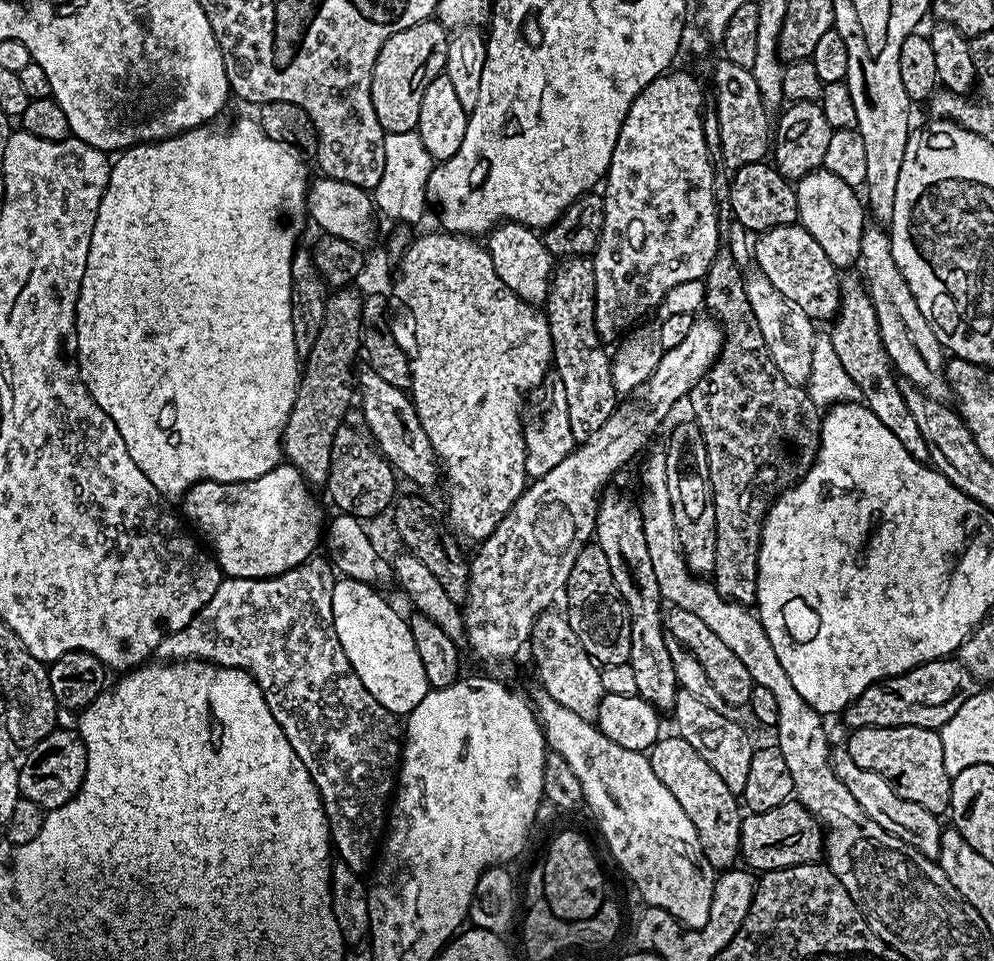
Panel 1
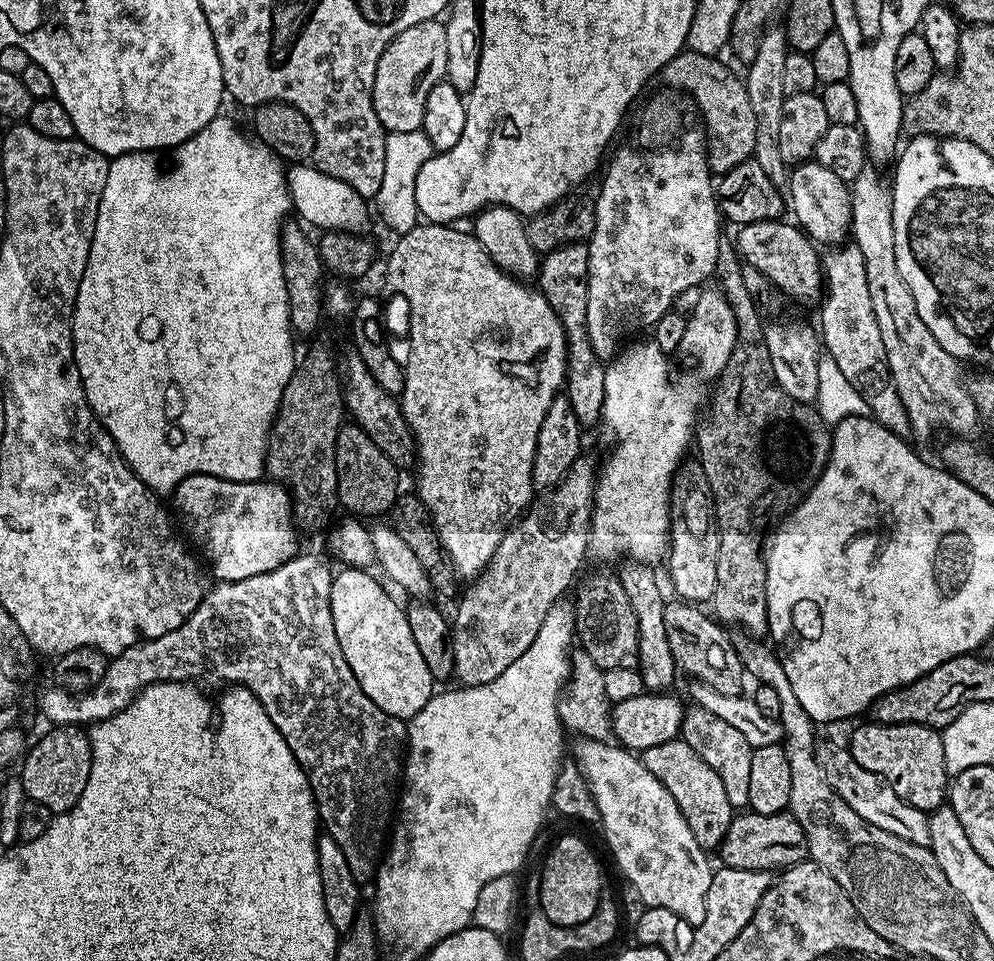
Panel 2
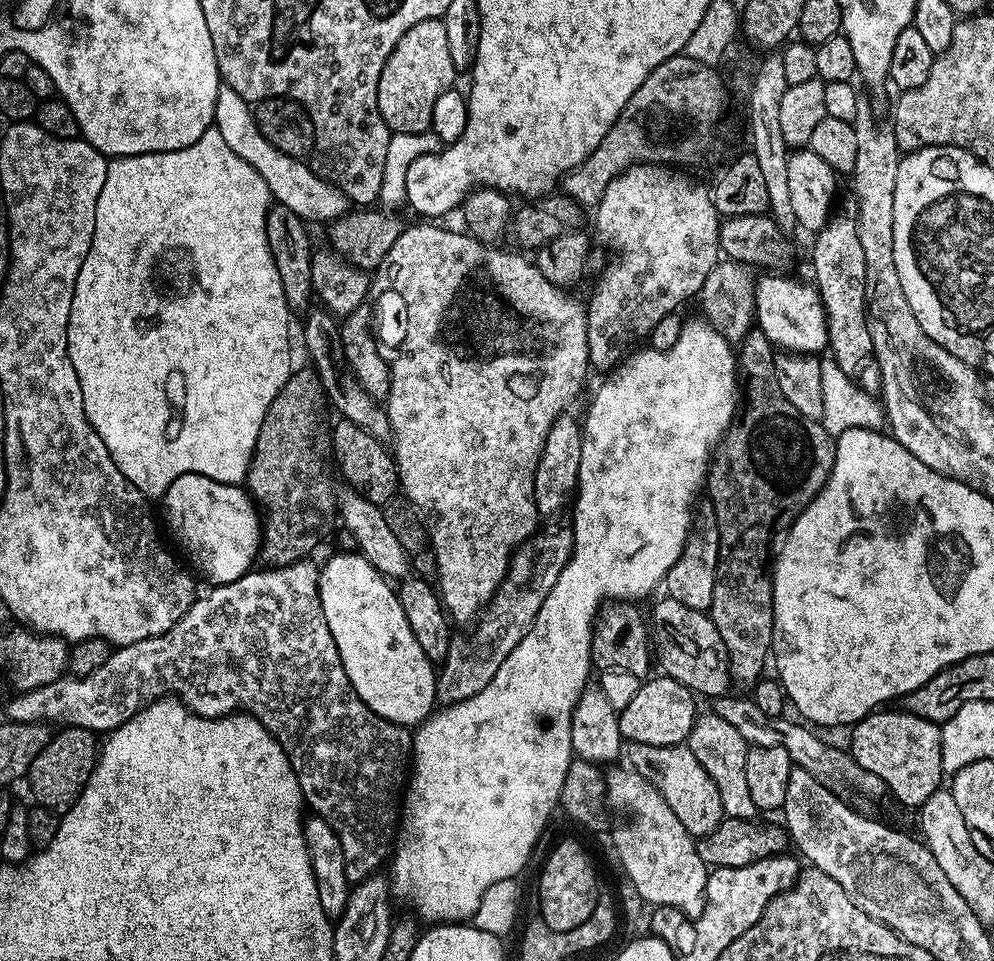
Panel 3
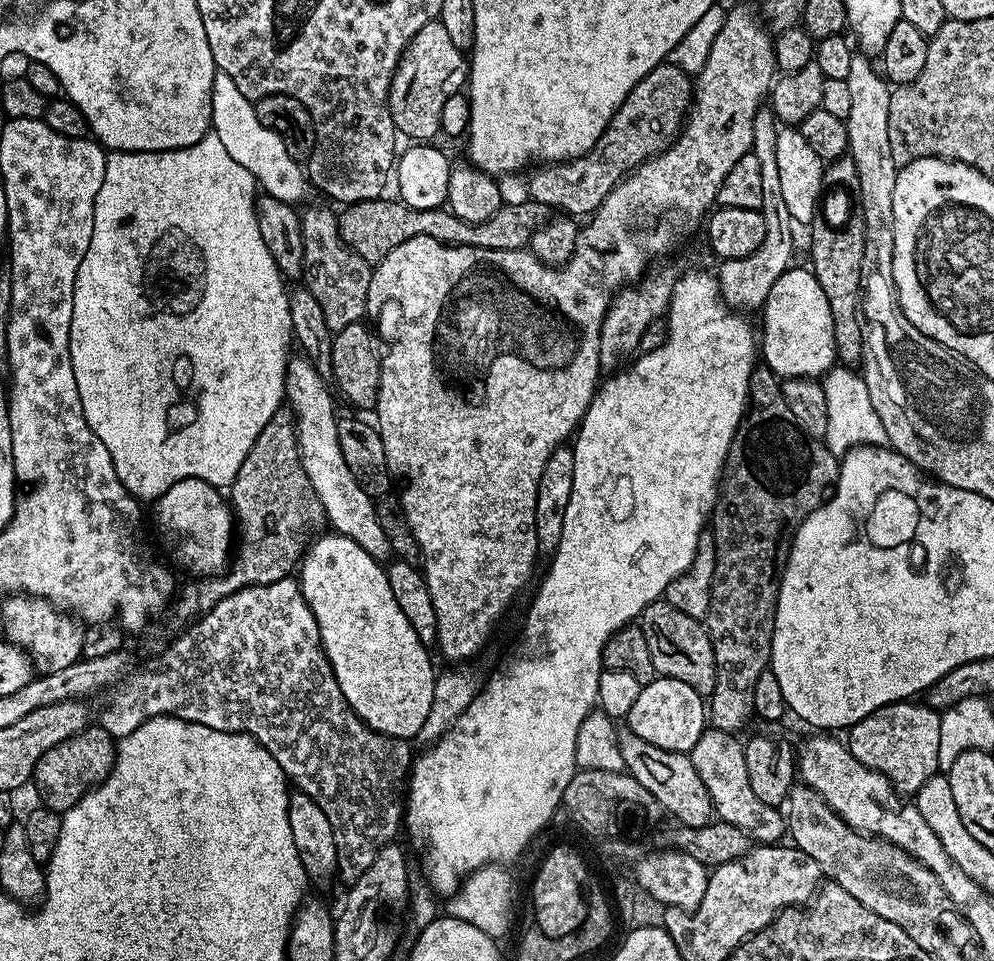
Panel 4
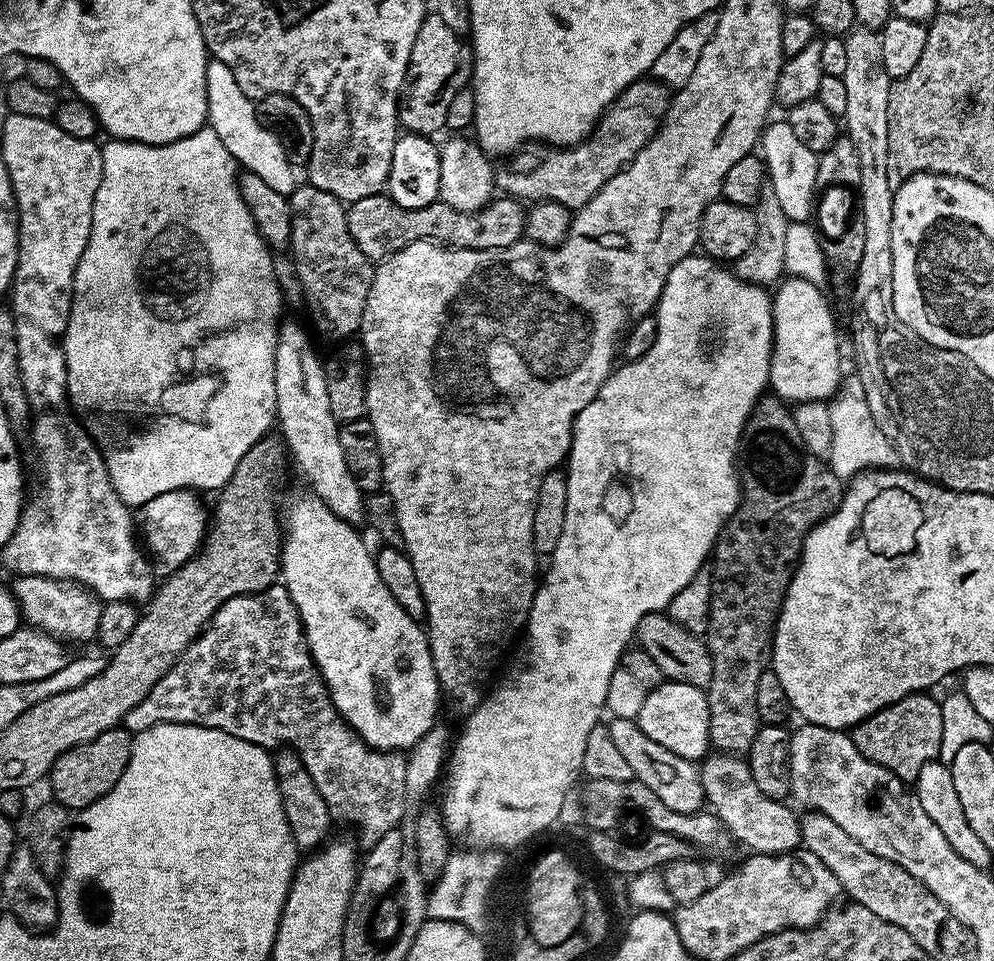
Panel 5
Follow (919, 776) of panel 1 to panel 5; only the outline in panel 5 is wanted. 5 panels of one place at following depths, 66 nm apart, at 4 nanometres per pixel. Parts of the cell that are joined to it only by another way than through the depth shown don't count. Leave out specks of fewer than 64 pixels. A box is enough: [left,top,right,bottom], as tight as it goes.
[851,694,942,781]

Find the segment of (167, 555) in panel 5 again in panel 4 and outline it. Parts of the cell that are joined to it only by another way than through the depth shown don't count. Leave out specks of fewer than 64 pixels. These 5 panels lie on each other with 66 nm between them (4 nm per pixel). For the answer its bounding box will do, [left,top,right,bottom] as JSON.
[154,478,234,578]

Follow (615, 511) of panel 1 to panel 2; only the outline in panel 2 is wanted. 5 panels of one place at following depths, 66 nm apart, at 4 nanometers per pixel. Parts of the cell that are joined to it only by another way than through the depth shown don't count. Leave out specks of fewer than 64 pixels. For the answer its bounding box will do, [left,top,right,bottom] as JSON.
[618,562,678,694]

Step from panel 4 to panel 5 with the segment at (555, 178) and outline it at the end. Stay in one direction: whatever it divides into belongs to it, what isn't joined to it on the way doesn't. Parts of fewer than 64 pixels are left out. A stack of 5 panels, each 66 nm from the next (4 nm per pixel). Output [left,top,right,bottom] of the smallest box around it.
[495,78,670,210]

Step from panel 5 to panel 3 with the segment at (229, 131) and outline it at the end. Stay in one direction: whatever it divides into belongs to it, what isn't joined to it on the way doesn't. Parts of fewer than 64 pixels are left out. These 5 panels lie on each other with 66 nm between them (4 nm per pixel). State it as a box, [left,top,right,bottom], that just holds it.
[214,86,349,222]

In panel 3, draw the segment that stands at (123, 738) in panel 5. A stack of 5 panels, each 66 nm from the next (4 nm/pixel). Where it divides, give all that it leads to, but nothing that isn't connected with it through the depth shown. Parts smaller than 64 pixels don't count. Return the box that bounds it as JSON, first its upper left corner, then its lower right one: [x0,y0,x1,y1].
[26,726,98,814]

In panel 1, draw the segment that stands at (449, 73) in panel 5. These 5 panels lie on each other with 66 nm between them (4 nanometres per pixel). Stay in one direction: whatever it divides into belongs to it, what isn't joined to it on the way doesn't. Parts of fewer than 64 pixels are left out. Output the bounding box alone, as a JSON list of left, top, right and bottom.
[371,18,448,133]

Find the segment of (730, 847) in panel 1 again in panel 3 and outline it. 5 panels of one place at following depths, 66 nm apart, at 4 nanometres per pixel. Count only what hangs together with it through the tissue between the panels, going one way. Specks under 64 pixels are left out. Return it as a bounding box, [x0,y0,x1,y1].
[626,743,726,838]

